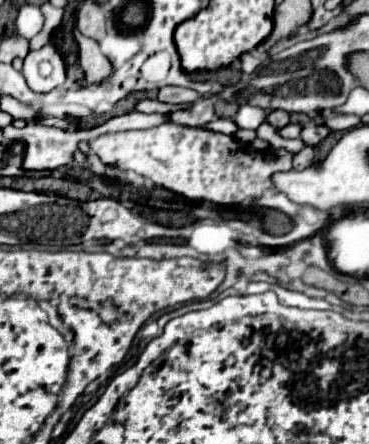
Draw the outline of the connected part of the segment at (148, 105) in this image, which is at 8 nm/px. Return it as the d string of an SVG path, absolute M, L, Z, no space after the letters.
M141 100L139 101L136 106L135 110L146 113L146 114L151 114L151 113L170 113L173 112L177 109L187 109L191 107L192 104L182 104L181 106L177 105L172 105L172 104L166 104L159 102L158 100Z

